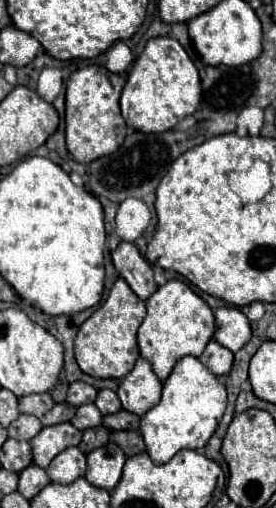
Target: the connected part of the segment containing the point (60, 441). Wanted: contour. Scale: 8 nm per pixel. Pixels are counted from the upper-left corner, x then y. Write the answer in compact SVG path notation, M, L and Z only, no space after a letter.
M59 423L51 427L43 427L33 439L33 463L39 467L47 467L55 455L59 455L63 449L79 445L81 443L81 431L73 427L71 423Z

